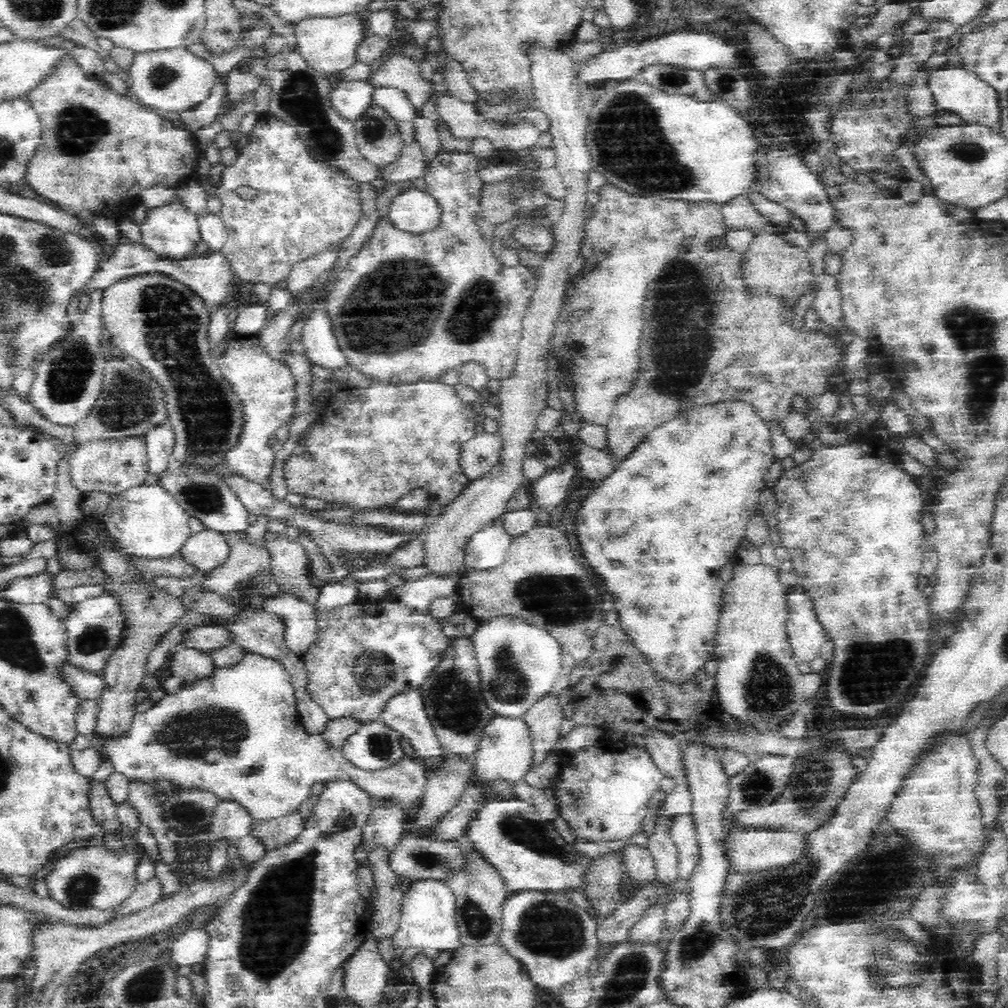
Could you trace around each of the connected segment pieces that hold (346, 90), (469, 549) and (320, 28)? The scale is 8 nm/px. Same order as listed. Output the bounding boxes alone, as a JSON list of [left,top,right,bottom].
[[330,78,375,121],[464,518,513,570],[294,14,366,80]]

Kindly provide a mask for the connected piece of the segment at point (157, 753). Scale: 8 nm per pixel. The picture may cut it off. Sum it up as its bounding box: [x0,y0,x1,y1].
[89,650,428,819]

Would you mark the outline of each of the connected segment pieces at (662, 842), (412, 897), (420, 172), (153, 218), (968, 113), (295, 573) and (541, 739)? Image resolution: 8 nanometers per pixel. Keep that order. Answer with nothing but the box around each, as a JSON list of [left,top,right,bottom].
[[648,813,678,883],[392,879,462,951],[378,123,427,184],[140,201,201,259],[927,63,1001,127],[264,529,319,604],[521,694,564,768]]

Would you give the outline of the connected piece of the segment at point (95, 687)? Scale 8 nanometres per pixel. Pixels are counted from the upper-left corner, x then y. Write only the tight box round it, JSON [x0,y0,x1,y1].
[58,663,104,700]

